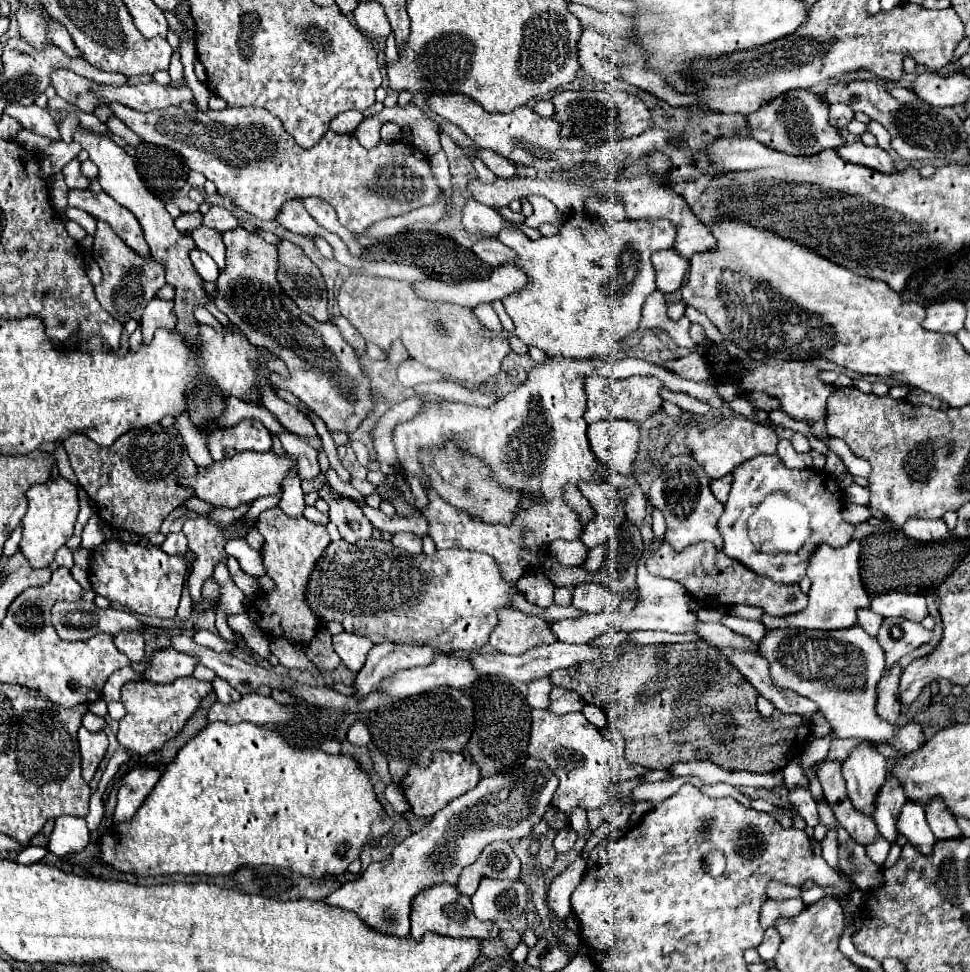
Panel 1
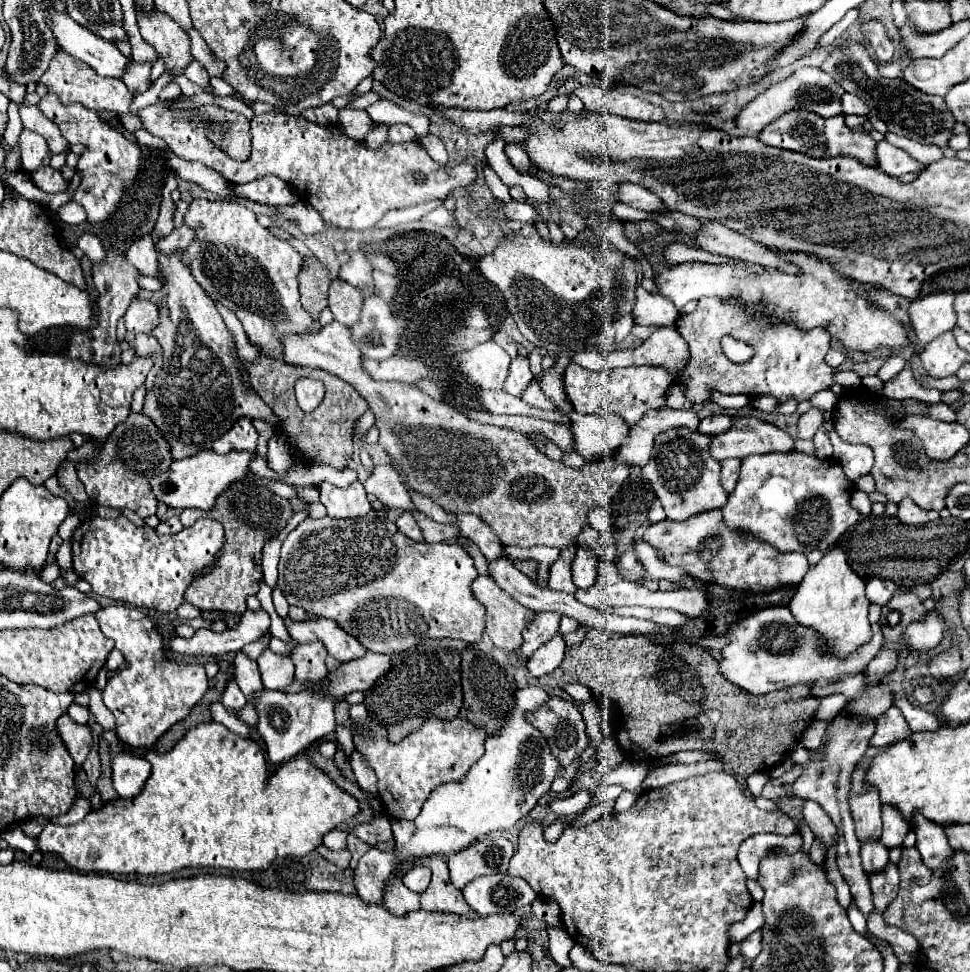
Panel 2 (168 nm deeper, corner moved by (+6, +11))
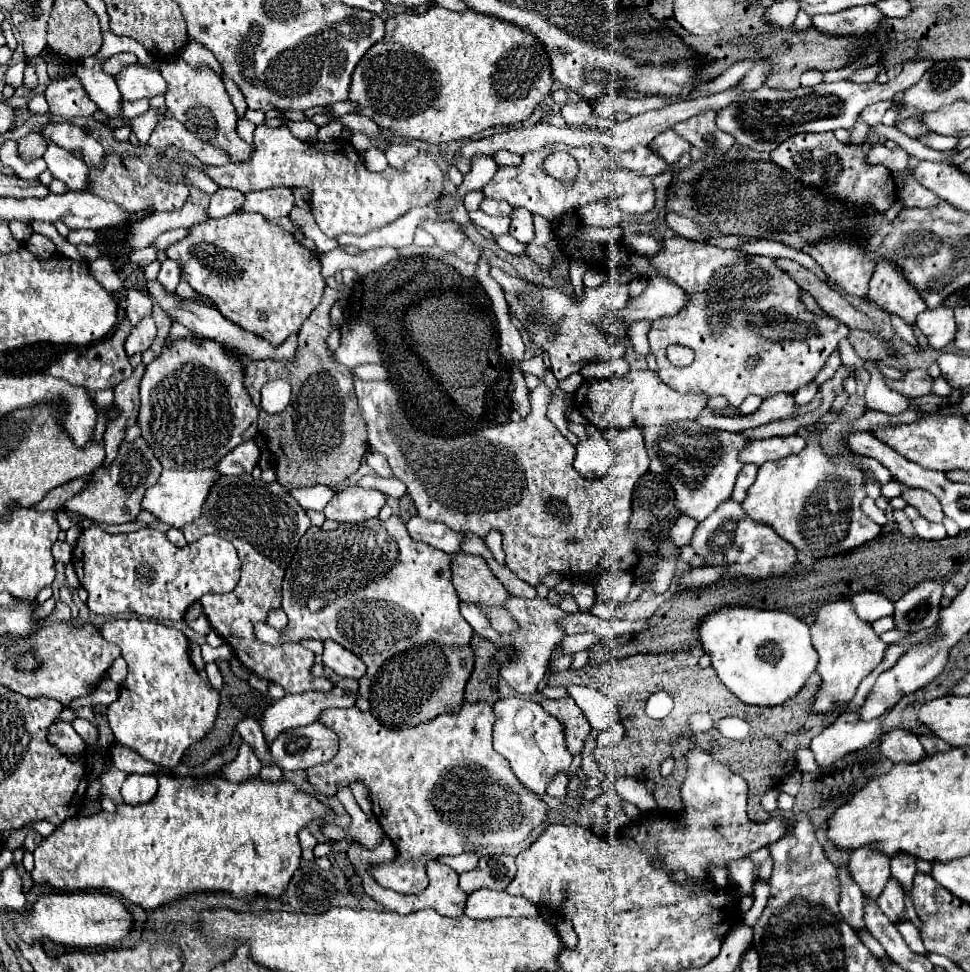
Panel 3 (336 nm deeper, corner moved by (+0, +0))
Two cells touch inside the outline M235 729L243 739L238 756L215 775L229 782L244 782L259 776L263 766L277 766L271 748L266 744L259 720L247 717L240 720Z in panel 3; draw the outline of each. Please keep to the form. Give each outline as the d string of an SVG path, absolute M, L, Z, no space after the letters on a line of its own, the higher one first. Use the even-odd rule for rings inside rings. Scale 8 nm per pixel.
M247 717L247 719L240 720L235 729L242 736L243 742L252 748L261 765L277 766L272 757L271 748L266 744L259 720Z
M241 743L241 748L237 755L232 763L219 769L215 775L229 780L229 782L244 782L244 780L250 780L250 778L259 776L263 765L259 763L254 751L247 743Z

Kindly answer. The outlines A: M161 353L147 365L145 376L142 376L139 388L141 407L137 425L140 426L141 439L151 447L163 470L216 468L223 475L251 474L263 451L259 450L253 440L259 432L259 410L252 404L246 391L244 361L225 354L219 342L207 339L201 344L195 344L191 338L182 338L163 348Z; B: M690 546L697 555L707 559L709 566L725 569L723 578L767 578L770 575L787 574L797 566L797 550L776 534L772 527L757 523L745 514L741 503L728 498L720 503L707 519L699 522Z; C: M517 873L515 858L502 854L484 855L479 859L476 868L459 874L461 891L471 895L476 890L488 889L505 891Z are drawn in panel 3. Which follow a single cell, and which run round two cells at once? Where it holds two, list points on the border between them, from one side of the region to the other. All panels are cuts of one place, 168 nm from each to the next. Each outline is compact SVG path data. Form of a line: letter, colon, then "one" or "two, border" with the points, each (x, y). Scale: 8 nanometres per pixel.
A: two, border (252, 440), (244, 440), (234, 446), (215, 467)
B: one
C: one

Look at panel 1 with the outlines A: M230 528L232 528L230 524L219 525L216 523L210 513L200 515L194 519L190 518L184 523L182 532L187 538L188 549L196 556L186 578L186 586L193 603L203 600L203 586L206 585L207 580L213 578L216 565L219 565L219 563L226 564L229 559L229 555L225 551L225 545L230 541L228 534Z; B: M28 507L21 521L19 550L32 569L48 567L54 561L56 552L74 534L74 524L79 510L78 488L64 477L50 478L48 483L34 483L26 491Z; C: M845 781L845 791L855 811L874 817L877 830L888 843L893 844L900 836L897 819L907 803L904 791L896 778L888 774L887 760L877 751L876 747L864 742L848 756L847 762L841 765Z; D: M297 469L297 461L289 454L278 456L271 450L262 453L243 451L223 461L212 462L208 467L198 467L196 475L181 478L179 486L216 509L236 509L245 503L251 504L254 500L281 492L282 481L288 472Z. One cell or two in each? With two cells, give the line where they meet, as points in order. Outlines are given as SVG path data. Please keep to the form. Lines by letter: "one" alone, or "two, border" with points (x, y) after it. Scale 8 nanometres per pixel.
A: one
B: one
C: two, border (887, 773), (874, 803), (874, 816)
D: one

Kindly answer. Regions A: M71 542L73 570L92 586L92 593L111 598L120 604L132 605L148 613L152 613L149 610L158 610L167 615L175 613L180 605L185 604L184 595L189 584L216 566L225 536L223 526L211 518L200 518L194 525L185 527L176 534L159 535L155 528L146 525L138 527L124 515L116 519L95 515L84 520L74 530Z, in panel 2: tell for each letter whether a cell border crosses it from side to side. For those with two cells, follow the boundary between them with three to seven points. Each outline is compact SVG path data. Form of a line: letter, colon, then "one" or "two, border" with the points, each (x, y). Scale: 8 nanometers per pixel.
A: one

